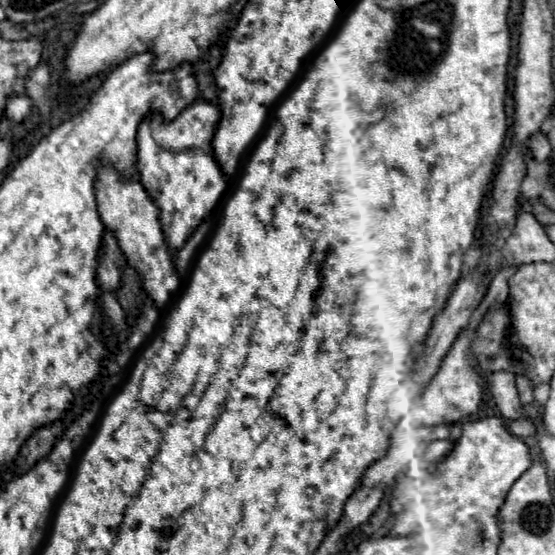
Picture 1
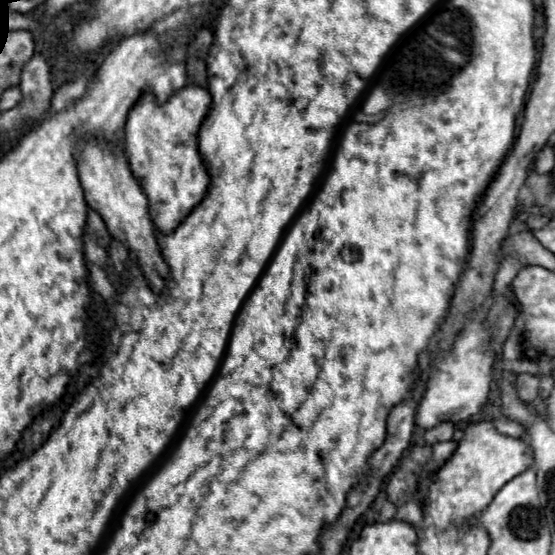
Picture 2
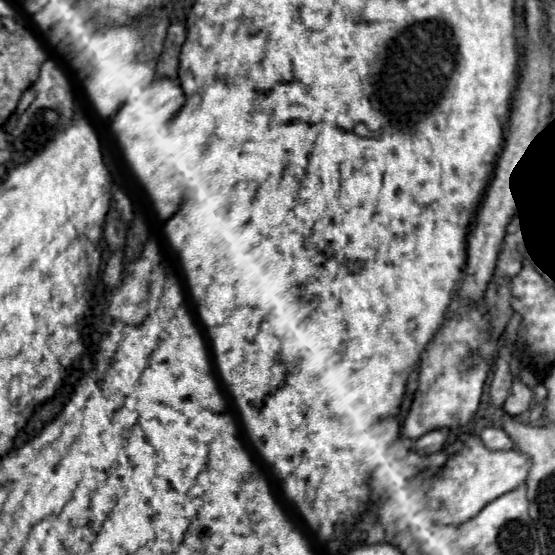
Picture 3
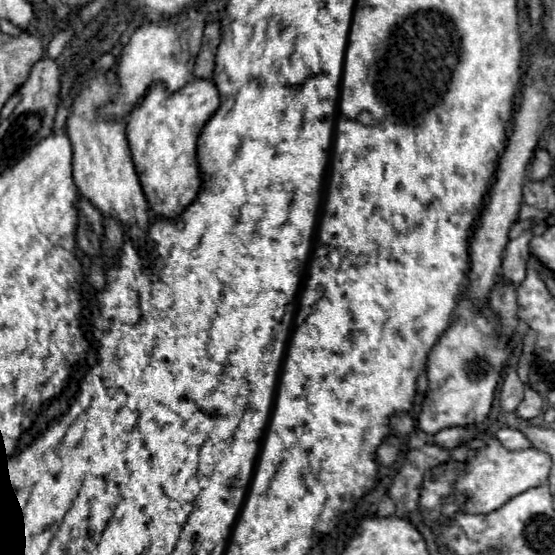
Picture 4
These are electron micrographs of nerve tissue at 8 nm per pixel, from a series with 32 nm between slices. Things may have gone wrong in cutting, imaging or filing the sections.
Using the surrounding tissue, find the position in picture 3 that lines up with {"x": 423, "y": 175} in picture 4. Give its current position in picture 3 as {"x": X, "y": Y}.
{"x": 421, "y": 180}

